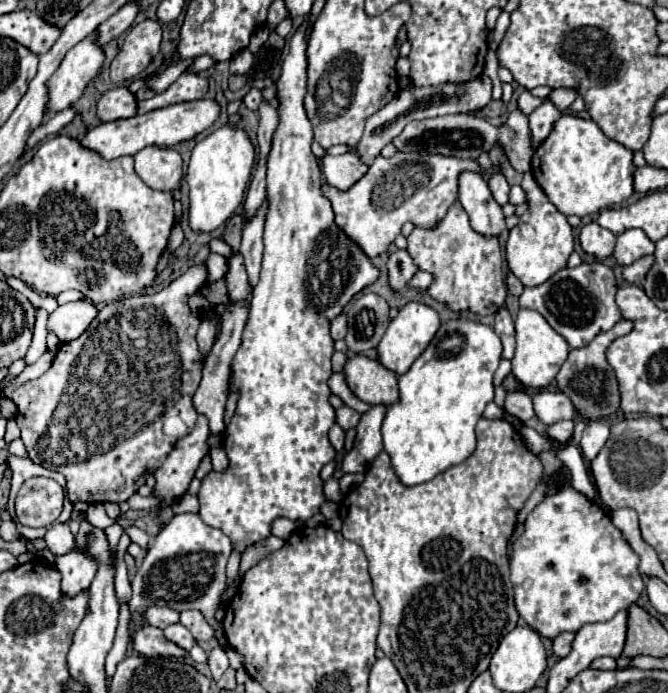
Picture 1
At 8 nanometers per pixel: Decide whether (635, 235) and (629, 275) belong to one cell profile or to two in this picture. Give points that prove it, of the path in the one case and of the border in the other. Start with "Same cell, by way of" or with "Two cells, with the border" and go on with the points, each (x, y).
Two cells, with the border (621, 265), (629, 266), (629, 264), (633, 264), (633, 262), (636, 262), (637, 260), (639, 260), (639, 258), (642, 258), (643, 256), (653, 255)

